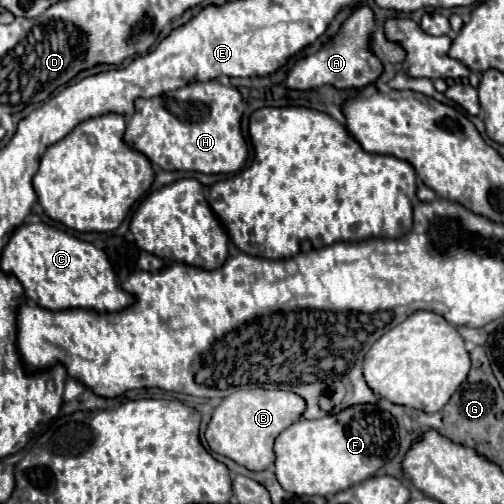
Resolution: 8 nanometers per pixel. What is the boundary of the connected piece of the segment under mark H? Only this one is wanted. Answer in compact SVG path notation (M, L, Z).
M214 80L194 82L154 98L138 98L134 104L134 114L126 120L124 142L136 152L144 154L152 164L162 170L182 170L182 172L202 172L202 174L230 174L238 172L246 162L248 148L242 138L240 118L244 114L244 100L240 92L232 86L222 86Z

